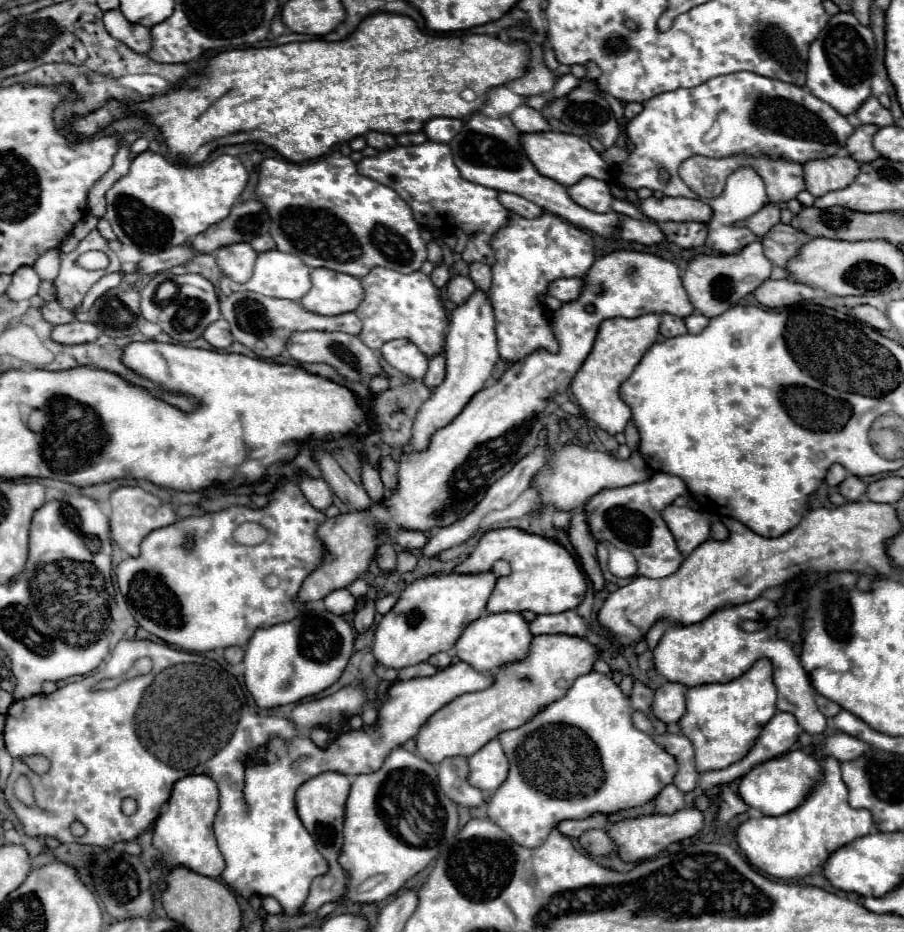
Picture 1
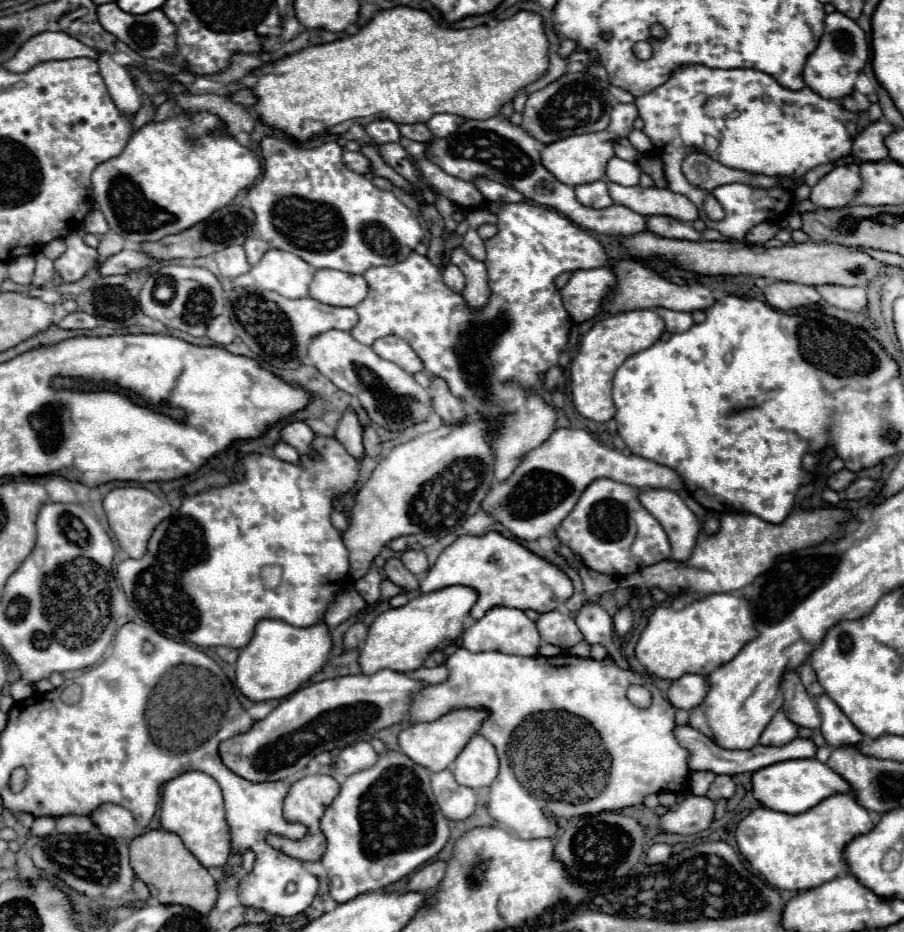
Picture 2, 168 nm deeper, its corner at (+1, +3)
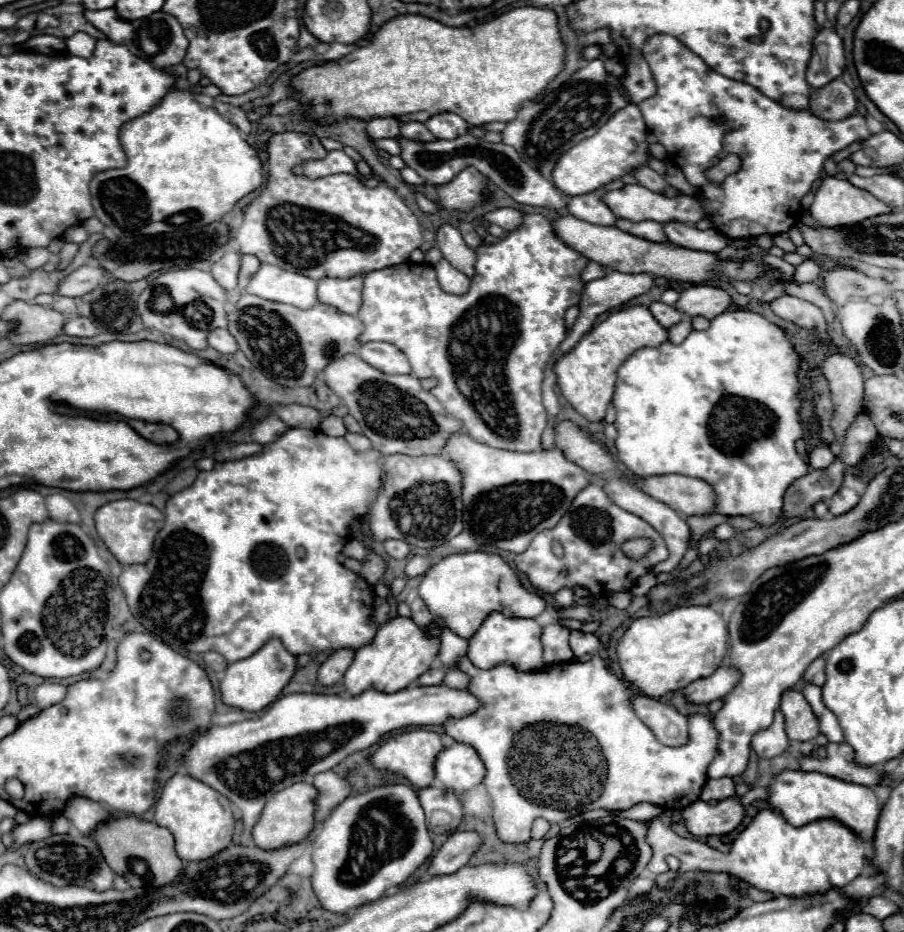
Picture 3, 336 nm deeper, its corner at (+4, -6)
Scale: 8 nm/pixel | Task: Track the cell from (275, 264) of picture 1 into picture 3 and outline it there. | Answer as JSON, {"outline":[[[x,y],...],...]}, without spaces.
{"outline":[[[261,264],[247,286],[247,292],[297,308],[311,308],[317,304],[317,282],[297,272],[287,272],[273,264]]]}

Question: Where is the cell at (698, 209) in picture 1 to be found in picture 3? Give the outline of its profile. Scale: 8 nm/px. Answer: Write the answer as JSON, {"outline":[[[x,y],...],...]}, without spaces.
{"outline":[[[627,184],[619,190],[611,190],[603,196],[605,204],[611,208],[611,212],[615,212],[617,218],[627,218],[633,222],[641,222],[641,220],[653,220],[653,222],[685,222],[685,224],[697,224],[703,218],[703,208],[701,202],[695,200],[693,196],[675,196],[675,198],[667,198],[663,194],[651,192],[647,188],[643,188],[641,184]]]}

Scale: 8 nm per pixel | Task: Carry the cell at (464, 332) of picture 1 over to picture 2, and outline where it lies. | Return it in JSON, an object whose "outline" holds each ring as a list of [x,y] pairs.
{"outline":[[[456,247],[450,253],[450,261],[464,273],[466,277],[466,289],[464,289],[464,299],[472,309],[482,309],[490,297],[488,289],[488,277],[486,277],[486,267],[482,261],[470,257],[462,247]]]}

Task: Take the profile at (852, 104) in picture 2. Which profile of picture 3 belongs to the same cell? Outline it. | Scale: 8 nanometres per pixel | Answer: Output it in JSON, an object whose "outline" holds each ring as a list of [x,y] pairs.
{"outline":[[[833,80],[827,86],[815,90],[809,108],[815,116],[823,120],[843,120],[857,110],[857,100],[853,90],[841,80]]]}

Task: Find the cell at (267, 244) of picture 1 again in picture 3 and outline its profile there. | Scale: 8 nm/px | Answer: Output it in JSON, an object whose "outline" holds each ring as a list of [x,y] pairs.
{"outline":[[[247,254],[247,256],[241,258],[241,272],[239,272],[239,288],[241,288],[241,290],[247,288],[249,280],[251,280],[253,274],[259,270],[259,266],[261,266],[261,262],[259,262],[257,256]]]}

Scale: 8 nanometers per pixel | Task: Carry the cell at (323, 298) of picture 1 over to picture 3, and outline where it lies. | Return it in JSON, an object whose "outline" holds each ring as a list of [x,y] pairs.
{"outline":[[[355,276],[349,280],[323,278],[317,282],[319,302],[325,306],[333,306],[345,314],[357,314],[361,306],[361,290],[363,290],[363,276]]]}

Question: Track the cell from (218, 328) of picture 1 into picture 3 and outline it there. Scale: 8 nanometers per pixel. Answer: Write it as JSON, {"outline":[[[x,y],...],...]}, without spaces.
{"outline":[[[215,328],[209,332],[209,346],[221,354],[231,354],[231,352],[237,352],[239,348],[235,344],[235,338],[225,328]]]}

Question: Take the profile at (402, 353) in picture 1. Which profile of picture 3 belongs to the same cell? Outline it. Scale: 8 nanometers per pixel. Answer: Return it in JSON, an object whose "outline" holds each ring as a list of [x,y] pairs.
{"outline":[[[367,342],[359,348],[357,352],[371,364],[373,368],[379,368],[381,372],[391,372],[391,374],[411,374],[411,366],[407,362],[407,356],[395,348],[393,344],[387,342]]]}

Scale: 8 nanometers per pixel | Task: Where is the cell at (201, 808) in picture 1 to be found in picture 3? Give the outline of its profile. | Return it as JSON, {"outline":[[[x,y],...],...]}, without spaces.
{"outline":[[[175,774],[163,786],[155,804],[155,822],[175,836],[175,850],[183,862],[201,862],[223,852],[233,838],[235,812],[231,802],[189,774]]]}

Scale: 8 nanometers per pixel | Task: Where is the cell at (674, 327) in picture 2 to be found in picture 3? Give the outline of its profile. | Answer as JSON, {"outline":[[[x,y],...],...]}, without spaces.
{"outline":[[[653,302],[651,306],[649,306],[649,310],[651,310],[651,314],[655,316],[655,320],[663,326],[663,328],[671,328],[671,326],[675,326],[677,322],[681,322],[683,320],[683,312],[679,312],[679,310],[675,310],[673,306],[667,306],[667,304],[663,304],[663,302]]]}

